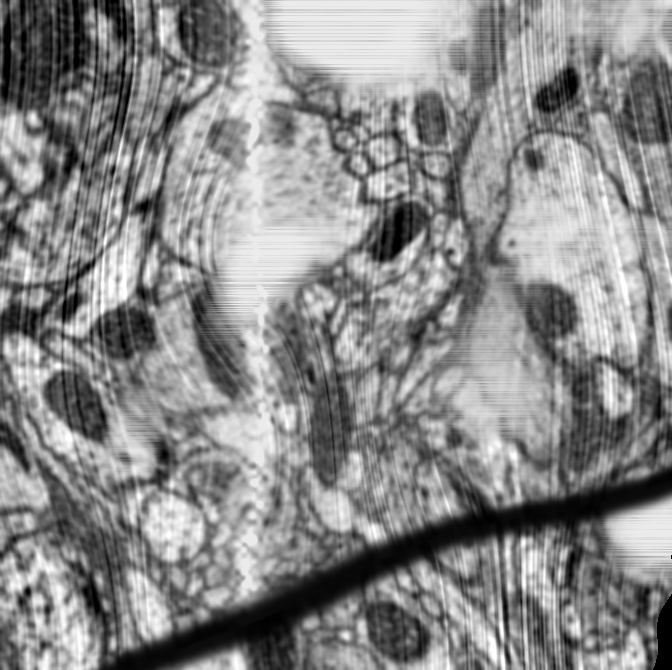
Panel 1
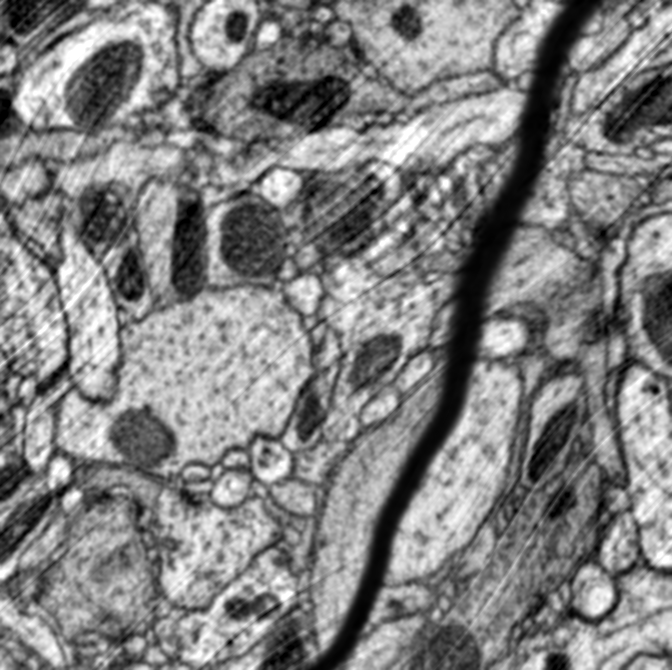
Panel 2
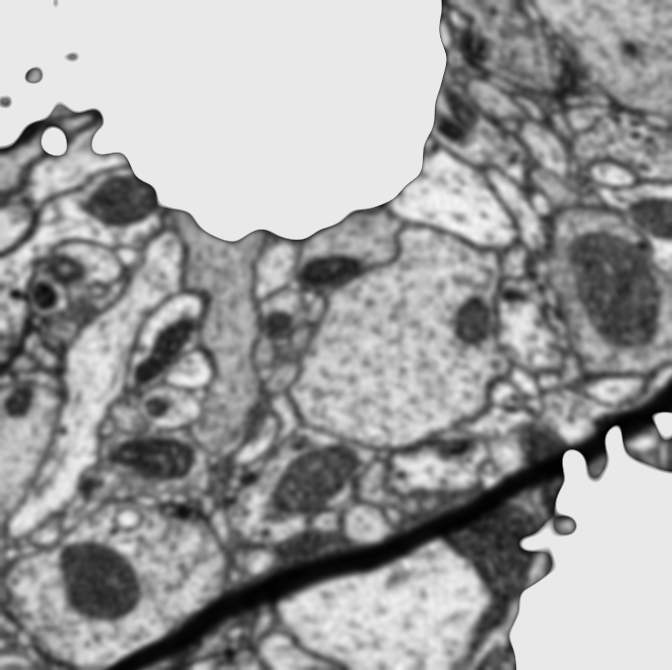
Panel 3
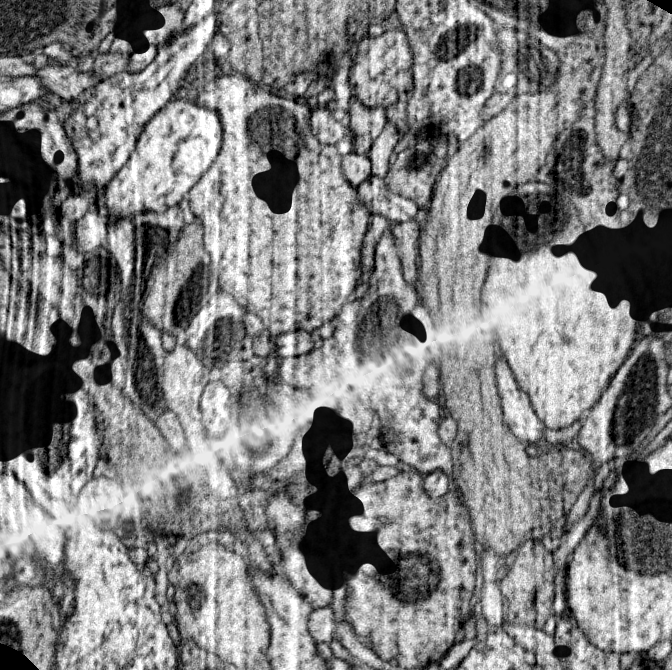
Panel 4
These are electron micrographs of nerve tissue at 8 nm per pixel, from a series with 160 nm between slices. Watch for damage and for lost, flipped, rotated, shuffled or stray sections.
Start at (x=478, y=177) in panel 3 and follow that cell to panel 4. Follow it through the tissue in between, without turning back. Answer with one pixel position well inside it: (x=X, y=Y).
(x=178, y=146)

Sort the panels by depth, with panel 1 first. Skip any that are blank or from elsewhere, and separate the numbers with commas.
1, 2, 4, 3

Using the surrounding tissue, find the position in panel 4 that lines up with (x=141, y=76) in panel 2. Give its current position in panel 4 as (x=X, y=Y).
(x=69, y=437)

